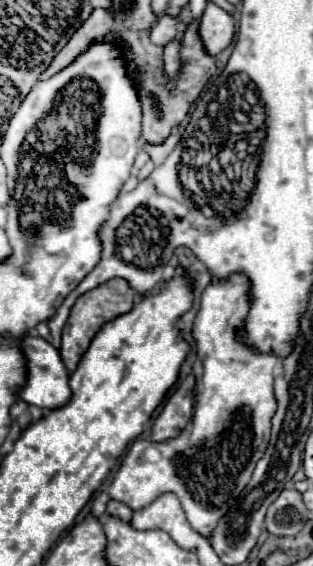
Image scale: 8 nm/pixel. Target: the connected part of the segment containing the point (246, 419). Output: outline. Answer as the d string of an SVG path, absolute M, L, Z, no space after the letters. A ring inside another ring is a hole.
M232 272L226 278L212 278L202 294L202 306L196 314L192 336L196 340L196 362L192 366L196 384L194 384L194 416L192 424L188 424L176 438L164 442L136 440L128 448L122 458L118 472L114 474L112 484L108 486L108 494L112 500L124 502L132 510L148 506L154 498L164 492L174 492L188 516L188 522L202 536L208 536L216 526L218 518L226 514L226 510L234 504L234 498L248 484L254 466L266 454L266 446L272 430L272 416L276 414L278 400L274 396L274 366L278 362L276 354L258 352L254 346L236 340L236 332L246 328L246 318L252 306L252 282L244 272ZM146 448L156 448L160 452L158 462L148 462L144 452Z

